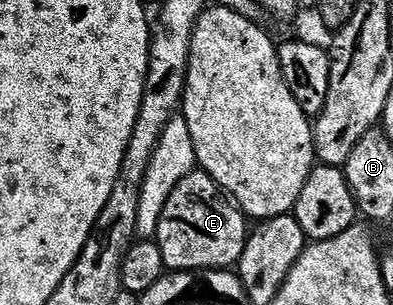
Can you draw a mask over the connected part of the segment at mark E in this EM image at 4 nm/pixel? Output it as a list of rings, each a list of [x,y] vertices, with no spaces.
[[[203,170],[189,173],[170,194],[154,240],[162,252],[162,258],[167,271],[178,273],[180,271],[205,270],[205,269],[231,269],[238,263],[243,255],[247,240],[250,235],[248,219],[232,198],[216,184],[215,180]]]

